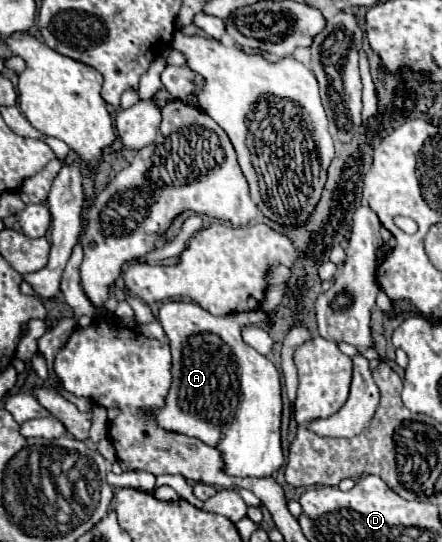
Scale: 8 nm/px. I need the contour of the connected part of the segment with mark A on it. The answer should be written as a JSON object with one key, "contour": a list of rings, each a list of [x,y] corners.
{"contour":[[[167,301],[159,309],[159,323],[163,325],[171,353],[173,353],[173,381],[163,409],[157,409],[157,421],[163,429],[187,433],[199,437],[201,441],[215,445],[223,453],[225,473],[235,477],[267,477],[273,475],[283,465],[281,451],[281,383],[275,365],[249,347],[241,339],[241,329],[251,323],[259,323],[267,317],[265,311],[233,313],[225,317],[215,317],[203,307],[187,301]]]}

